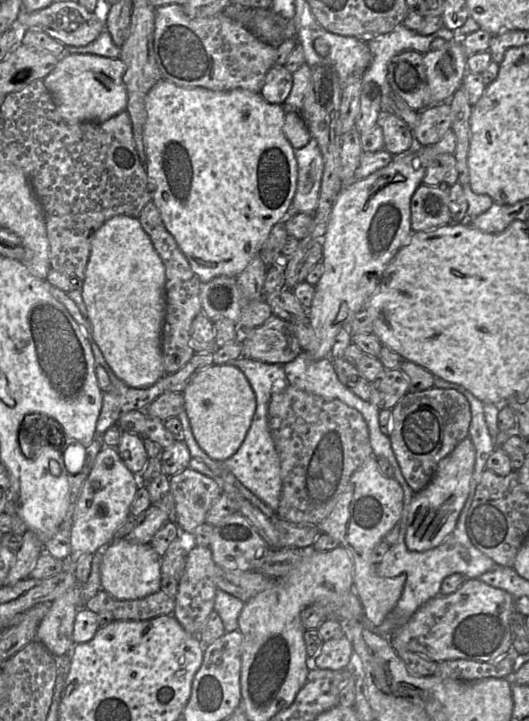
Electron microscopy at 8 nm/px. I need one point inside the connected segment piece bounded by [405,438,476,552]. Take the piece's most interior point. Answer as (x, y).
(434, 511)

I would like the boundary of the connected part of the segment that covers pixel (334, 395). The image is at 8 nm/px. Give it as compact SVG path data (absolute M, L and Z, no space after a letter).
M303 351L291 362L284 365L285 374L289 384L297 389L321 396L327 400L339 400L350 407L355 408L364 417L369 431L370 443L373 449L373 455L376 458L385 458L394 469L394 478L399 482L401 487L404 487L405 478L401 472L401 468L391 446L390 437L383 434L379 425L380 409L369 401L362 400L350 389L344 386L334 369L332 359L329 357L315 360L306 351Z

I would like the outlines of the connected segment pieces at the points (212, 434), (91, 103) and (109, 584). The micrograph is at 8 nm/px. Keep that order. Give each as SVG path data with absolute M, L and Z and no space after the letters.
M225 363L198 373L182 392L193 435L202 450L216 461L225 461L241 446L256 410L255 393L245 374Z
M64 53L43 82L55 102L58 114L68 124L105 122L126 109L124 72L125 64L120 57L112 59L94 54Z
M126 538L112 540L103 549L100 565L101 590L117 600L136 600L161 589L160 557L150 544L132 543Z

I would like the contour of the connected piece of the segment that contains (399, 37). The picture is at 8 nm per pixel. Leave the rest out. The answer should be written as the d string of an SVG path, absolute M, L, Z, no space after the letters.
M403 24L397 25L391 32L380 35L368 41L371 61L362 81L376 83L381 91L381 111L392 112L390 104L390 87L387 81L388 64L392 57L404 51L417 51L426 54L431 43L442 38L446 42L455 39L455 32L443 27L431 35L421 35Z

